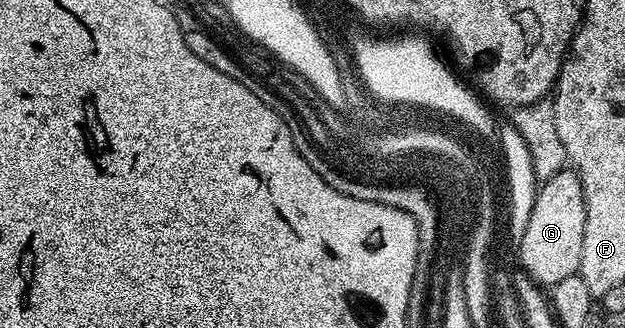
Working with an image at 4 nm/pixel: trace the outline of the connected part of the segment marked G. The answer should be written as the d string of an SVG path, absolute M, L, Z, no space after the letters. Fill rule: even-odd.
M576 171L555 174L536 189L526 230L519 241L520 267L541 286L551 286L571 278L581 271L583 258L583 230L587 226L587 210L581 178Z

